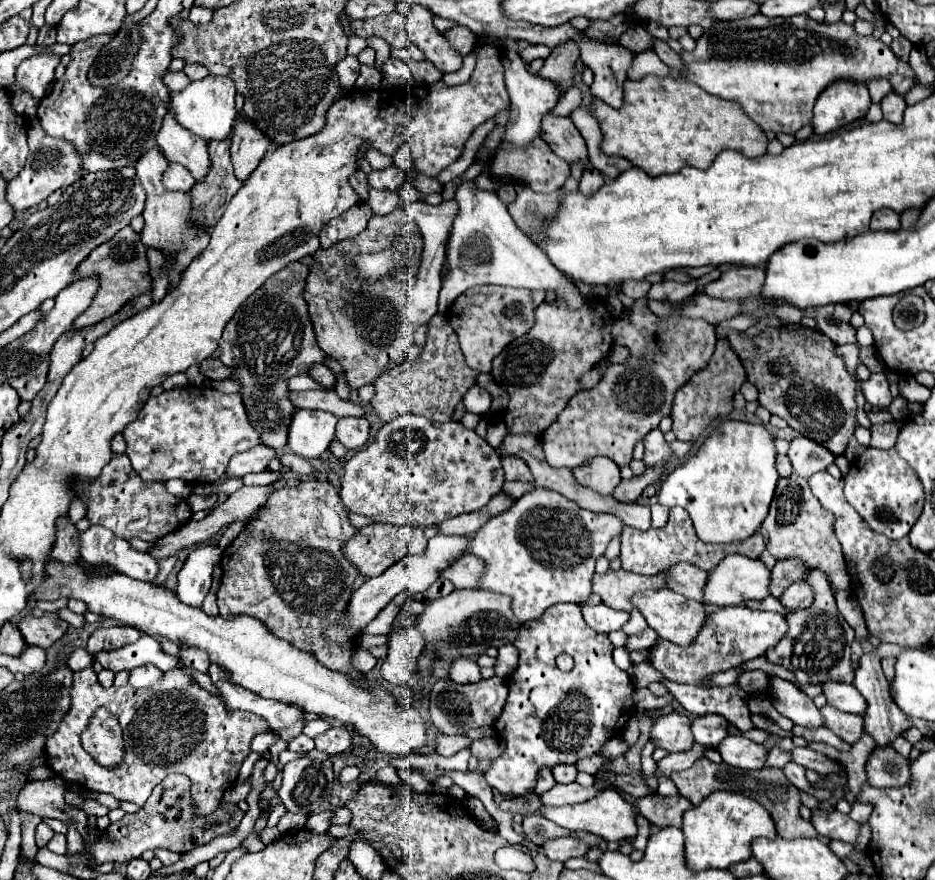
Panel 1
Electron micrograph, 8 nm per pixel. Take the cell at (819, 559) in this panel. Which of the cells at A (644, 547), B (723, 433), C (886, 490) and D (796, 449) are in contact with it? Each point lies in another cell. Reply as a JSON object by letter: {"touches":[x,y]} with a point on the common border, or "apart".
{"A":{"touches":[763,538]},"B":{"touches":[769,505]},"C":"apart","D":{"touches":[800,475]}}

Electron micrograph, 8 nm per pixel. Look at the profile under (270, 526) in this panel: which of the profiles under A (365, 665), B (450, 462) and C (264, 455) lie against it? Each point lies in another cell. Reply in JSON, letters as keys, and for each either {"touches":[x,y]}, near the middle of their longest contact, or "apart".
{"A":{"touches":[352,664]},"B":{"touches":[341,501]},"C":"apart"}

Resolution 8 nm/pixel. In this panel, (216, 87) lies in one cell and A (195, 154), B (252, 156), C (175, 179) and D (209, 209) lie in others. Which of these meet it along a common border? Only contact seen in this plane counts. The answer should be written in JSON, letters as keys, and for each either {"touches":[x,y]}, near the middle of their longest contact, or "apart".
{"A":{"touches":[185,127]},"B":{"touches":[232,125]},"C":"apart","D":{"touches":[219,139]}}

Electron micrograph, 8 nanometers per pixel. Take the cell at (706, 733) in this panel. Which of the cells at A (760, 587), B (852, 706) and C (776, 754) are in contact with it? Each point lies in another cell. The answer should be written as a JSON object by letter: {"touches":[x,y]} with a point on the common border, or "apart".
{"A":"apart","B":"apart","C":"apart"}

